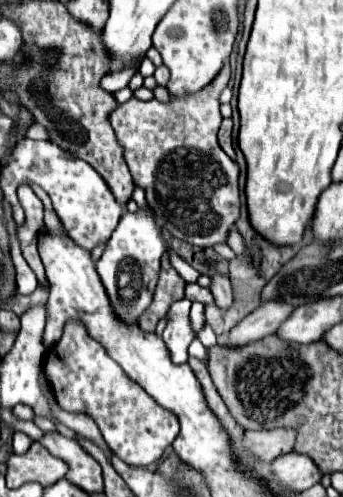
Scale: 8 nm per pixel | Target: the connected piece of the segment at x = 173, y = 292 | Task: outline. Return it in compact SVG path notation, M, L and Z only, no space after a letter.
M162 256L162 272L160 272L154 300L148 306L148 310L140 316L140 322L138 322L144 332L154 332L156 324L166 316L170 304L184 298L184 286L186 286L186 282L170 266L168 256Z

